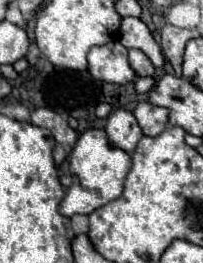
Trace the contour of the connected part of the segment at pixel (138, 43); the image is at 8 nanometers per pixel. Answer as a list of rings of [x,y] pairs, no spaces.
[[[125,17],[119,33],[121,33],[121,39],[119,39],[119,41],[121,41],[127,49],[141,49],[143,53],[147,53],[147,57],[153,61],[153,65],[155,65],[157,69],[163,69],[165,57],[163,57],[163,53],[161,53],[161,47],[159,47],[159,43],[151,37],[147,25],[145,25],[141,19]]]

